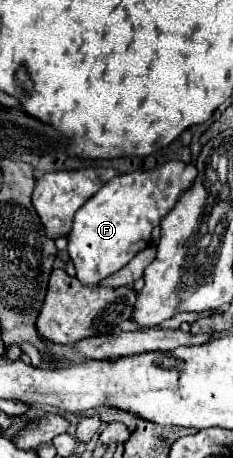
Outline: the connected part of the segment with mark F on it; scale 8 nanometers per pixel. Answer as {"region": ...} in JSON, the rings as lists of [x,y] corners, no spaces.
{"region":[[[172,160],[154,170],[136,170],[106,182],[76,212],[70,234],[66,236],[68,256],[76,268],[76,278],[86,286],[94,286],[126,266],[140,250],[148,248],[152,228],[176,206],[178,198],[192,186],[194,178],[196,168],[192,164]]]}

